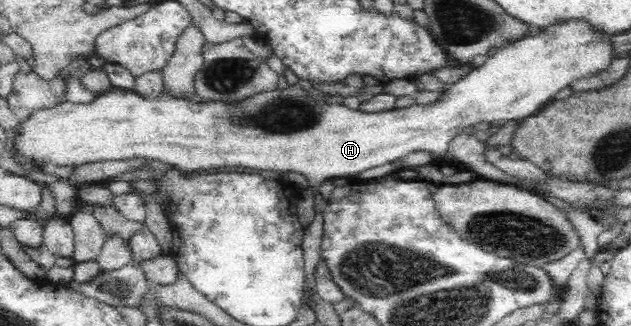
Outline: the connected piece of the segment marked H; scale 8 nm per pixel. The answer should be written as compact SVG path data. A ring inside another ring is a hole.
M558 19L548 26L537 29L536 32L530 32L530 34L522 35L520 38L507 43L500 47L493 55L489 55L489 58L482 64L482 66L475 68L472 72L469 72L462 80L458 80L453 85L447 87L442 93L440 98L430 105L412 105L403 109L394 108L387 111L362 111L359 108L349 107L345 103L336 103L336 101L330 101L323 96L312 96L310 92L306 92L304 88L300 88L298 85L289 86L280 90L280 88L274 87L268 90L258 92L258 94L252 94L240 102L214 102L214 100L208 100L208 102L195 102L189 98L184 97L161 97L158 99L144 97L140 95L136 89L126 90L126 88L116 88L112 86L110 90L98 94L87 103L80 102L60 102L56 103L50 108L43 108L42 110L35 110L20 126L18 126L18 136L16 136L16 149L20 153L24 153L26 157L32 157L34 159L34 166L40 166L40 164L46 164L50 162L55 166L73 166L76 167L79 164L86 164L87 162L98 162L103 160L126 160L134 158L144 158L149 160L160 160L176 167L180 167L182 170L188 172L194 171L209 171L210 168L218 168L221 166L242 166L244 168L258 168L258 170L272 170L285 174L287 172L299 172L304 174L308 179L309 187L306 190L302 190L300 194L300 202L298 202L298 219L300 224L307 228L307 225L312 224L316 210L313 209L314 194L318 190L318 186L324 180L333 179L336 177L347 177L352 178L364 170L370 170L376 166L380 166L386 163L394 162L394 160L400 160L404 158L408 153L412 151L428 151L433 154L433 157L447 158L447 150L449 148L449 140L452 140L453 136L456 136L459 132L467 131L467 128L474 126L480 122L492 123L497 120L520 120L527 116L532 116L538 112L546 103L548 103L553 96L560 92L562 88L570 87L570 84L580 80L580 78L588 78L588 76L596 76L600 72L608 69L610 64L615 60L614 56L614 43L612 43L612 34L604 33L602 29L598 29L596 25L592 25L592 21L588 19Z

